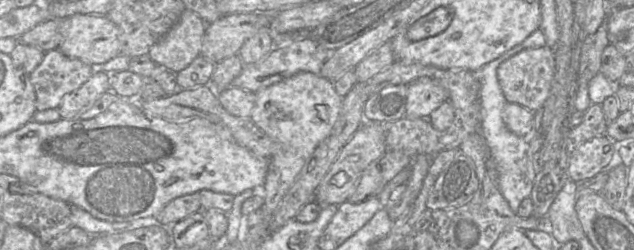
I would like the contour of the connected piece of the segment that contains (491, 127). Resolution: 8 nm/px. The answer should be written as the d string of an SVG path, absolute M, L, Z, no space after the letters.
M538 29L531 33L522 43L487 63L475 73L480 80L480 133L489 148L489 157L497 172L499 190L515 214L517 213L521 201L530 196L537 173L534 169L533 160L530 158L529 143L525 141L524 137L511 132L503 121L502 113L507 101L497 78L497 69L501 63L524 49L534 49L544 46L546 46L545 36L541 30Z

